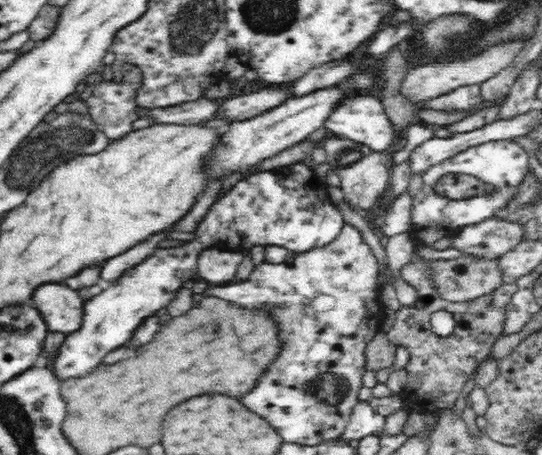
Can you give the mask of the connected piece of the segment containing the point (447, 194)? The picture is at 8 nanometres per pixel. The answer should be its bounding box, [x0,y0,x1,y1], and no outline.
[433,173,480,200]

